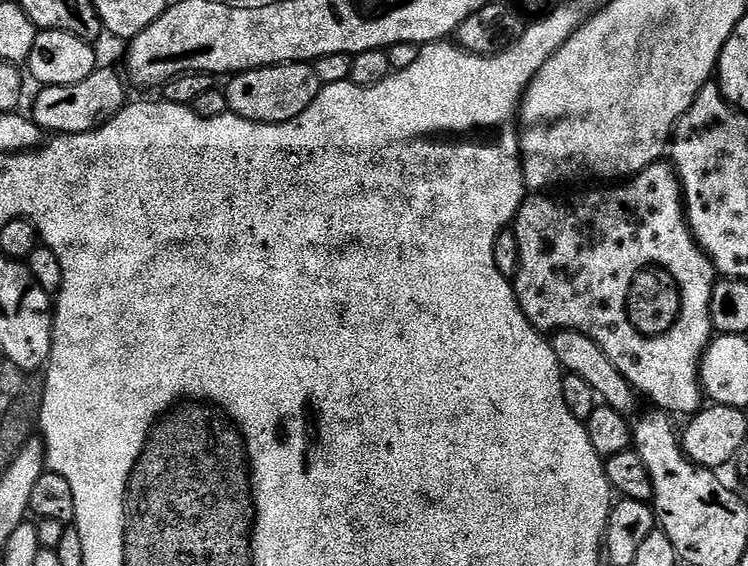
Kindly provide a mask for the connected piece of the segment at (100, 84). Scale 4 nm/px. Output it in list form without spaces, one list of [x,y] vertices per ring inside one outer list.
[[[97,67],[90,78],[74,82],[70,86],[44,86],[39,89],[36,101],[32,104],[31,119],[41,126],[52,124],[52,132],[77,136],[91,132],[100,127],[106,120],[112,119],[121,108],[125,107],[124,84],[126,80],[112,68]]]

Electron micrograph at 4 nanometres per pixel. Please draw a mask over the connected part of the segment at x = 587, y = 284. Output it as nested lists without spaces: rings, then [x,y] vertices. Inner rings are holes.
[[[657,162],[651,164],[646,170],[642,170],[638,175],[625,179],[623,182],[613,183],[611,186],[592,186],[589,192],[584,192],[581,196],[572,196],[569,200],[551,200],[548,194],[532,194],[520,205],[518,214],[514,221],[514,231],[518,238],[518,254],[520,255],[520,273],[514,277],[514,287],[516,290],[516,300],[520,304],[522,314],[541,334],[555,334],[565,328],[572,328],[578,334],[586,334],[602,351],[614,366],[627,378],[628,383],[636,389],[641,397],[653,400],[657,409],[677,417],[691,418],[700,411],[705,403],[706,397],[703,388],[700,386],[700,360],[704,357],[704,352],[708,349],[708,343],[714,339],[712,323],[710,322],[710,294],[714,294],[714,286],[718,279],[716,267],[712,265],[712,260],[696,244],[696,239],[692,236],[692,231],[688,225],[688,217],[684,215],[684,201],[680,190],[680,180],[676,176],[676,169],[668,162]],[[650,267],[665,268],[670,270],[670,274],[680,276],[680,284],[684,284],[684,320],[680,320],[680,328],[676,332],[668,332],[664,340],[640,340],[628,324],[624,324],[624,292],[630,290],[630,282],[638,279],[643,268]]]

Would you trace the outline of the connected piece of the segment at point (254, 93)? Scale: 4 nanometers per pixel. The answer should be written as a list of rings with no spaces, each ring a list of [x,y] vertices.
[[[311,63],[272,64],[268,68],[255,68],[249,72],[237,72],[226,87],[228,112],[259,124],[281,124],[290,122],[314,102],[320,93],[318,74],[314,74]]]

